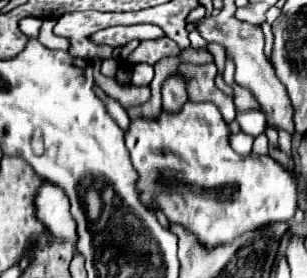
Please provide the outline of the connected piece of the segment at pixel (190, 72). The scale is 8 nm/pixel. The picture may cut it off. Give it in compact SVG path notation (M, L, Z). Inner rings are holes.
M178 65L176 75L182 75L186 79L186 91L188 91L188 99L190 101L212 101L224 121L230 125L236 119L236 109L232 103L232 97L226 97L216 85L214 85L214 77L216 77L218 69L216 67L198 67L198 65Z

